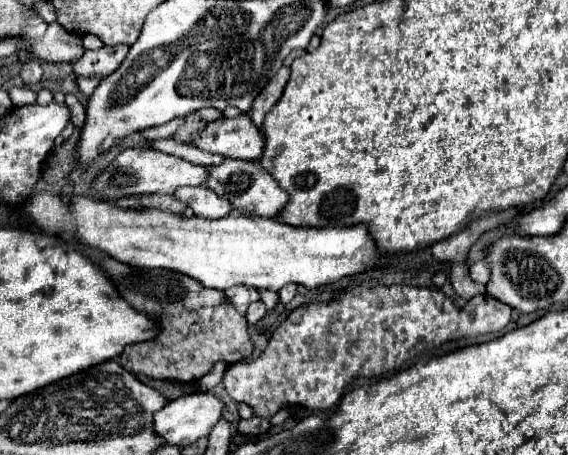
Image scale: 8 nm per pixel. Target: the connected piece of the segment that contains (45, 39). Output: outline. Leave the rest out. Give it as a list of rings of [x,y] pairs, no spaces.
[[[53,22],[42,38],[28,45],[28,50],[46,62],[74,62],[82,56],[84,46],[78,34],[70,34],[58,22]]]

